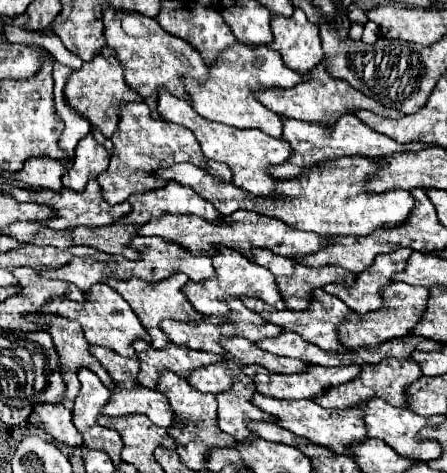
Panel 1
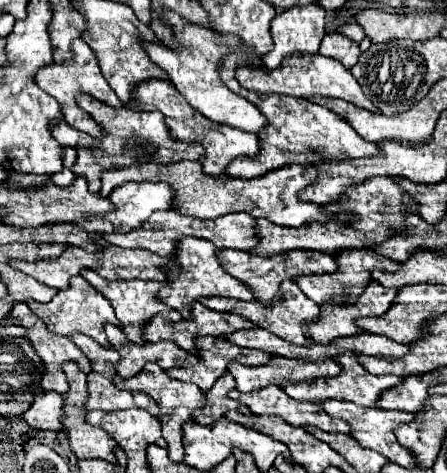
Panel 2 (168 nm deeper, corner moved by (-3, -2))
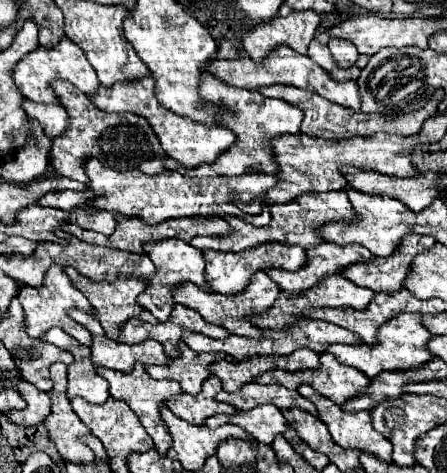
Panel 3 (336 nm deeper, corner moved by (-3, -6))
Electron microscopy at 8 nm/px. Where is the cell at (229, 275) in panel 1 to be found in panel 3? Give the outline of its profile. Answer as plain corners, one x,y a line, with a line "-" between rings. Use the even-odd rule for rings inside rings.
166,239
166,241
158,241
158,243
146,243
144,255
148,255
152,259
152,263
156,265
156,275
152,275
150,279
144,279
146,291
142,291
142,295
138,297
138,303
142,303
142,307
148,309
158,321
168,321
170,319
170,311
174,307
172,291
174,291
176,285
180,285
184,281
190,281
190,283
202,287
204,291
210,291
210,285
204,279
202,251
194,249
186,241
182,241
182,239

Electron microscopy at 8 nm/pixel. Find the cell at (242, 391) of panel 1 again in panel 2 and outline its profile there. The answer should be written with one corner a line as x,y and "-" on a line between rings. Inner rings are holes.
230,373
222,375
222,377
214,383
212,391
206,393
206,407
194,413
196,423
200,423
200,425
210,425
210,423
214,423
216,419
224,417
224,413
230,411
230,409
236,409
238,413
242,413
242,415
246,415
246,417
248,417
248,415
254,417
254,413
252,413
246,405
242,405
242,403
238,403
238,401
234,401
234,399
228,397
228,391
232,391
234,387
236,387
234,377
232,377

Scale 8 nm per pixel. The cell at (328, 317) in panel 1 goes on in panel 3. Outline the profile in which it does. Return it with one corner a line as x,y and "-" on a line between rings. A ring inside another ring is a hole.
258,271
258,275
254,275
254,279
250,279
250,287
246,287
246,291
242,291
242,295
218,295
214,291
202,291
200,287
192,287
192,283
184,283
182,287
178,287
178,291
174,291
174,301
198,311
206,323
220,325
232,335
260,339
262,331
250,323
248,315
254,311
268,311
272,307
272,303
276,301
278,293
280,293
280,287
264,271

